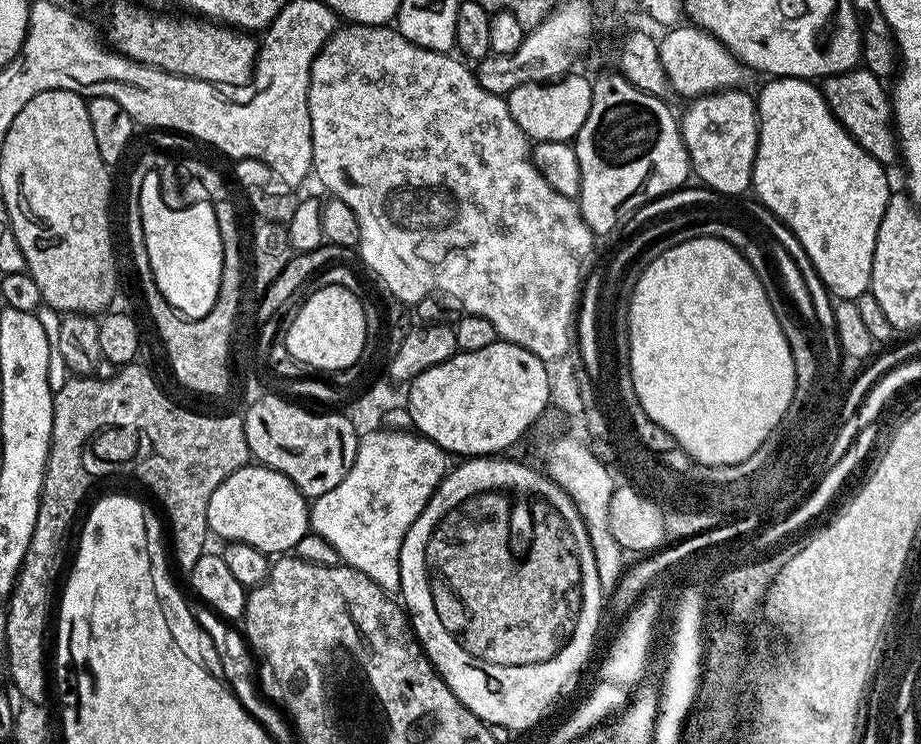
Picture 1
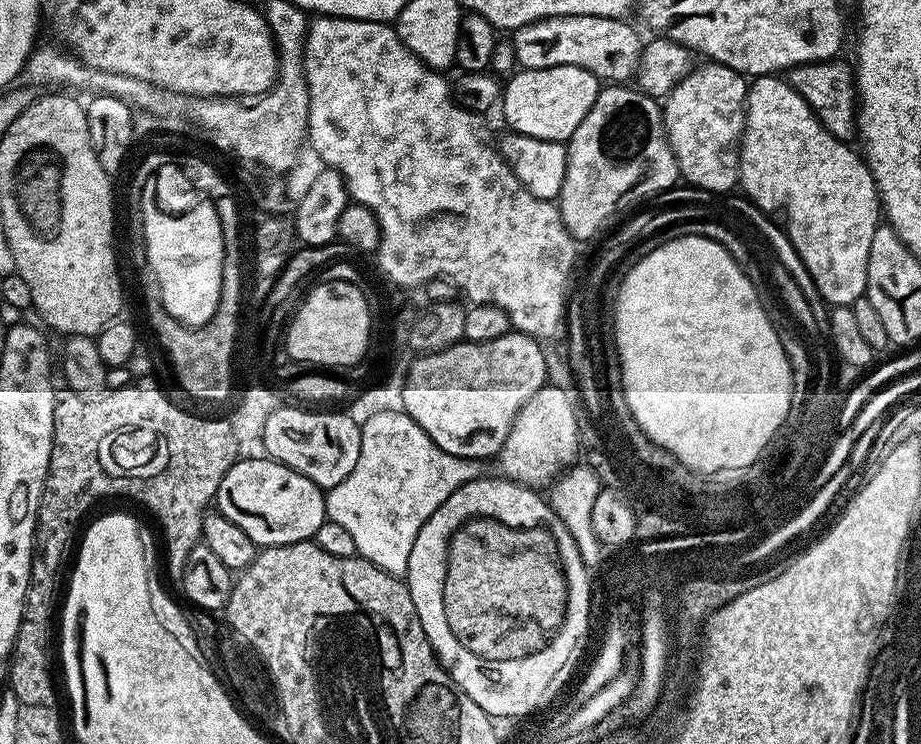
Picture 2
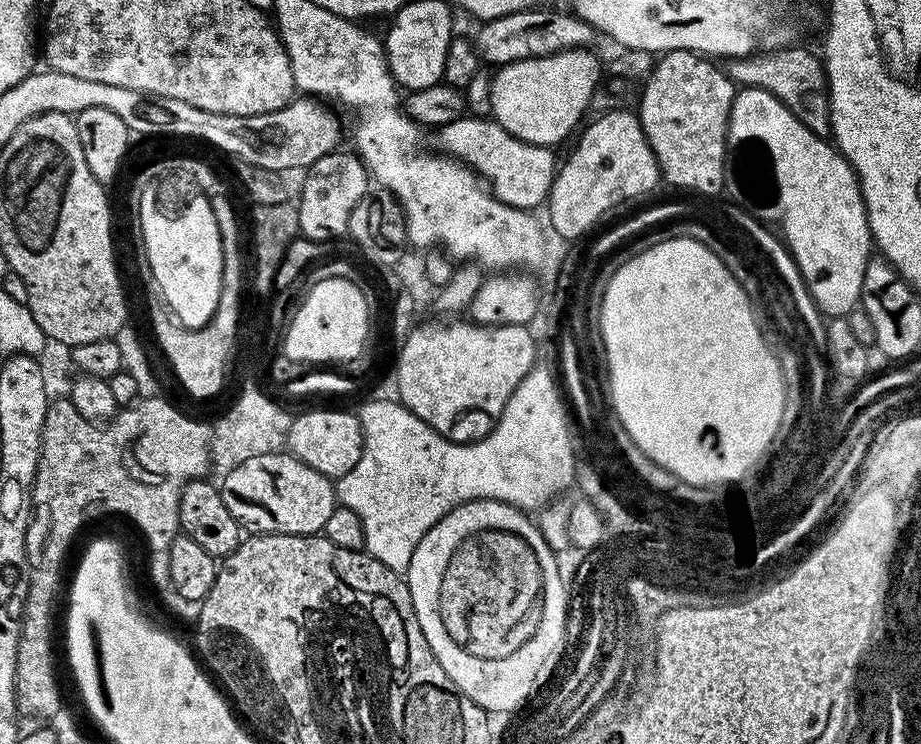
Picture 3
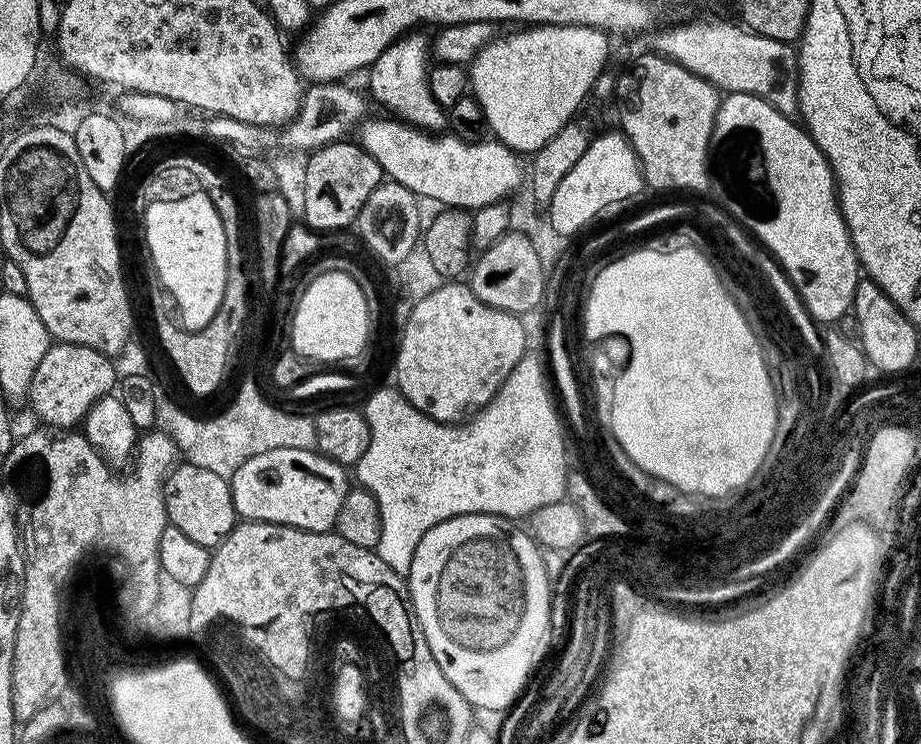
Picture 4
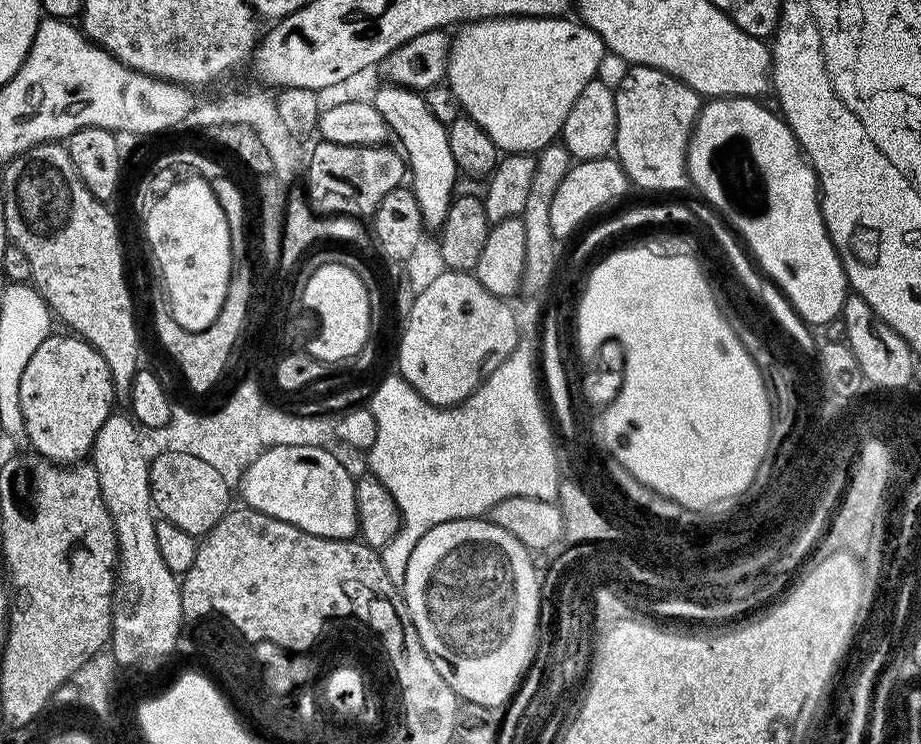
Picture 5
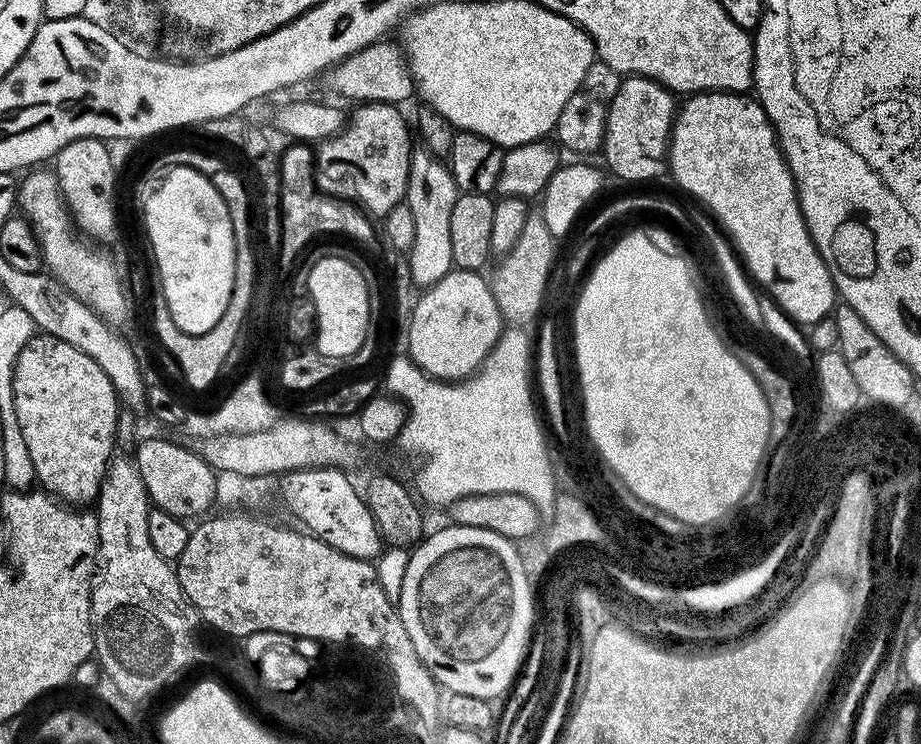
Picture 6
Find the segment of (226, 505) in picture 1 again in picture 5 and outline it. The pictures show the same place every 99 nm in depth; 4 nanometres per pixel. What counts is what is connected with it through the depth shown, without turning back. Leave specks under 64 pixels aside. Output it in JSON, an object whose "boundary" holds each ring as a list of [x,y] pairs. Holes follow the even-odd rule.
{"boundary":[[[274,446],[266,450],[254,462],[238,481],[240,496],[247,507],[258,510],[267,516],[290,522],[304,532],[309,532],[331,540],[350,540],[358,532],[358,514],[356,513],[356,482],[352,475],[338,462],[335,451],[318,446]]]}

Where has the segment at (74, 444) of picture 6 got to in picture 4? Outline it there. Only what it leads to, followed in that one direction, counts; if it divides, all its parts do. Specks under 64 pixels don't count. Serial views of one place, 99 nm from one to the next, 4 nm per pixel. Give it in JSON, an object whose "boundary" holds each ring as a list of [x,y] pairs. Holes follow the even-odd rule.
{"boundary":[[[59,342],[53,343],[46,350],[46,355],[42,358],[42,362],[38,362],[38,370],[34,370],[34,378],[30,382],[28,387],[28,395],[26,397],[27,403],[32,403],[32,408],[45,420],[47,427],[52,430],[72,430],[77,427],[83,421],[84,416],[90,410],[90,406],[94,406],[94,402],[98,402],[102,399],[103,396],[109,395],[117,387],[118,384],[118,375],[116,372],[116,365],[113,363],[109,357],[104,356],[102,353],[99,353],[96,349],[91,349],[90,346],[78,345],[78,344],[62,344]]]}

